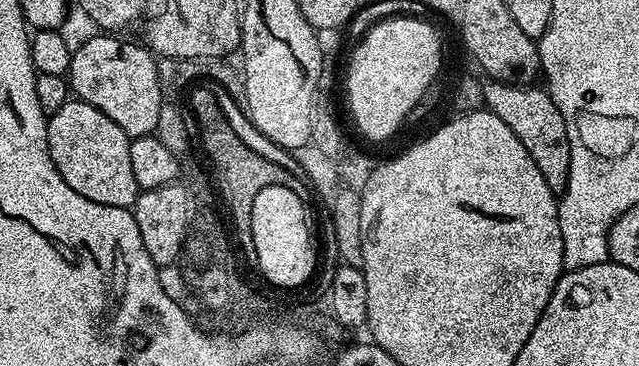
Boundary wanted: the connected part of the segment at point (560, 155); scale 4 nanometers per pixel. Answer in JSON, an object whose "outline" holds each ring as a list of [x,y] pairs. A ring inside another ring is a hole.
{"outline":[[[490,80],[483,83],[484,105],[520,142],[524,142],[524,150],[532,154],[532,162],[536,162],[540,174],[544,174],[544,182],[550,189],[560,194],[566,189],[568,182],[568,166],[570,165],[570,143],[568,142],[568,126],[564,122],[564,114],[552,102],[545,87],[534,88],[530,84],[506,84],[503,80]]]}

